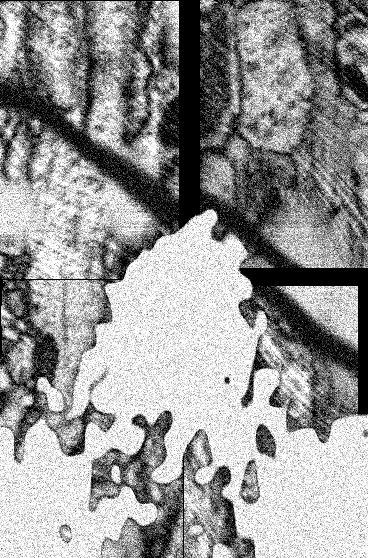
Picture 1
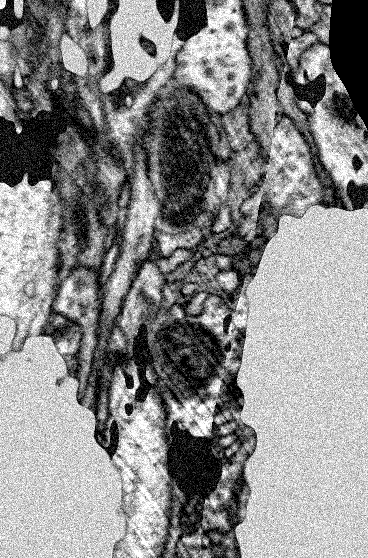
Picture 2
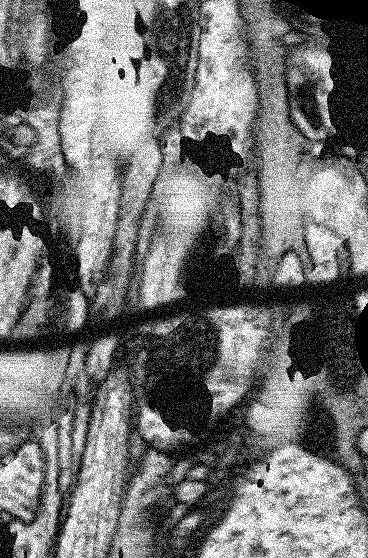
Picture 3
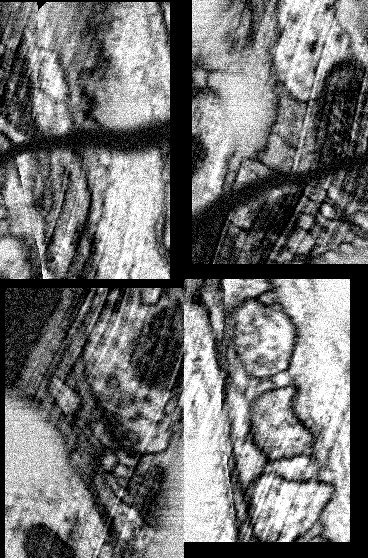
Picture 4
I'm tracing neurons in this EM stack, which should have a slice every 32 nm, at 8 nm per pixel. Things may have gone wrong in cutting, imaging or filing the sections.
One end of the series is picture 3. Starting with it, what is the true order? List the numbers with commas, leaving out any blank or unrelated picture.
3, 1, 2, 4

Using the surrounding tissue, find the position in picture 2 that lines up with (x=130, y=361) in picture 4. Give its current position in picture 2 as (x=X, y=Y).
(x=218, y=359)

